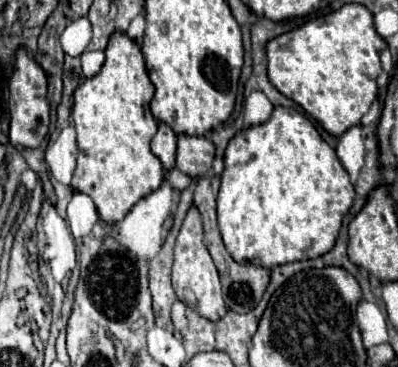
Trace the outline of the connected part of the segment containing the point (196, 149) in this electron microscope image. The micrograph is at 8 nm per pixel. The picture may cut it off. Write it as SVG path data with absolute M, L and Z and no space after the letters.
M179 135L177 143L177 155L175 155L175 167L183 171L189 177L203 177L213 163L215 157L215 145L203 135Z

